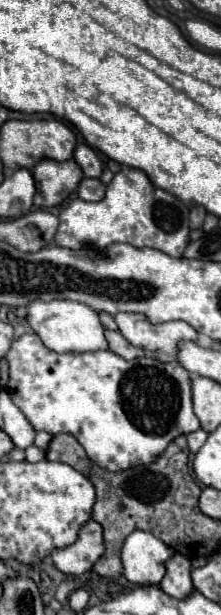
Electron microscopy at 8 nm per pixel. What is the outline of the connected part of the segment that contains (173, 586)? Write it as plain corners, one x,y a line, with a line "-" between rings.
179,553
173,559
169,559
167,561
167,575
159,583
159,587
175,599
187,599
193,593
191,561

